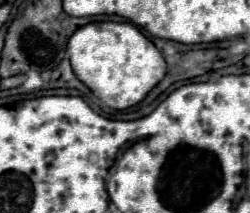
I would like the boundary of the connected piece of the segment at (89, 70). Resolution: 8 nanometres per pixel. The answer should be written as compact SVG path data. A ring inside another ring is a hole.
M100 21L74 31L66 49L76 77L108 107L128 109L140 103L166 75L166 61L156 45L132 23Z

